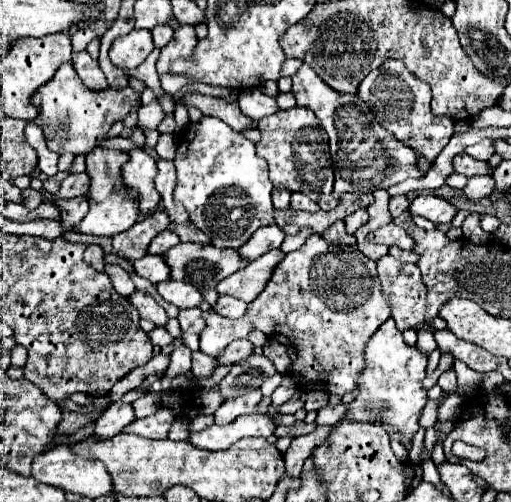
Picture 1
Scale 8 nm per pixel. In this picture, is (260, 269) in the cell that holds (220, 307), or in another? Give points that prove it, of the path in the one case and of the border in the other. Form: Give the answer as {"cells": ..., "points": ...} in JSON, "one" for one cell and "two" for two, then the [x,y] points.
{"cells":"two","points":[[219,295],[230,295],[230,297],[235,297],[240,301],[246,302],[247,304]]}

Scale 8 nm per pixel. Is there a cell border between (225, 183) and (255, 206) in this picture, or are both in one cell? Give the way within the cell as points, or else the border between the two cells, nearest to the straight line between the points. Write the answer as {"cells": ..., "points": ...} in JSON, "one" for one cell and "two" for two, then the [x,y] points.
{"cells":"one","points":[[249,177]]}

